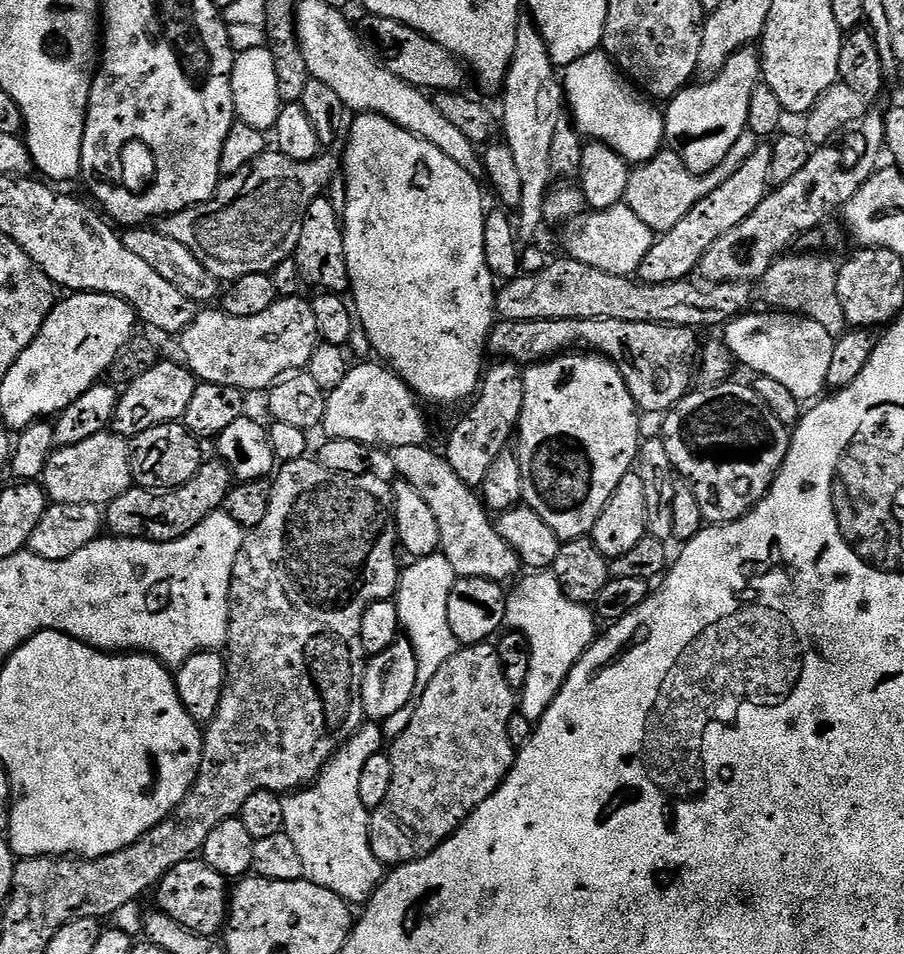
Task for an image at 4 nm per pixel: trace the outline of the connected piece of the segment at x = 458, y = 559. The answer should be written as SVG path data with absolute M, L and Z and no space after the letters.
M423 444L402 446L391 449L390 456L399 479L414 486L414 490L422 494L426 506L434 510L434 518L438 518L442 555L450 562L457 577L473 576L508 582L516 571L521 571L520 555L502 538L483 499L462 482L458 474L454 474L447 458L430 449Z

